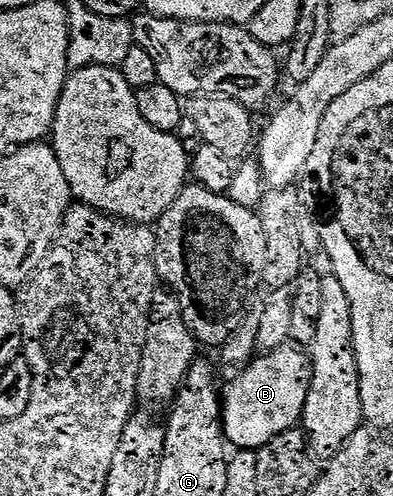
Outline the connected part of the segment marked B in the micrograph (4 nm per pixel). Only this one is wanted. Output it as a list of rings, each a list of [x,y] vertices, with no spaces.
[[[291,345],[260,354],[240,373],[230,380],[235,391],[231,392],[231,412],[222,412],[221,430],[231,431],[226,439],[230,446],[253,453],[273,437],[300,426],[305,401],[311,384],[311,361],[306,350],[298,351]]]

